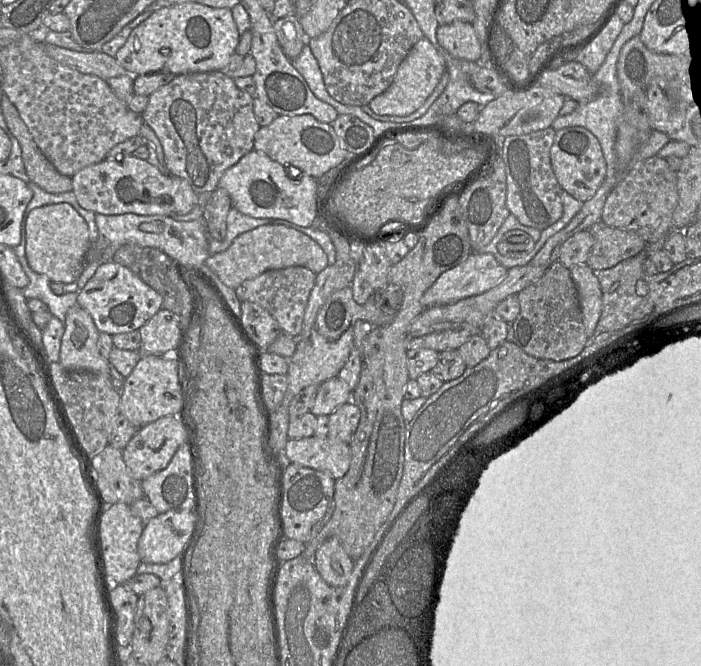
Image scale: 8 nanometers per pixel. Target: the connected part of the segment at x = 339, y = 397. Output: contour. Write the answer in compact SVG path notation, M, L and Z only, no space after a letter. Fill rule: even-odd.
M334 377L320 385L310 412L315 416L329 416L339 406L349 401L352 401L352 392L343 380Z

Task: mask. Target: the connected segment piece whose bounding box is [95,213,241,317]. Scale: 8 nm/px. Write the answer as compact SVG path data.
M95 213L95 222L99 235L110 243L111 248L118 249L126 244L152 247L167 254L177 265L191 266L201 270L217 285L233 312L241 317L241 302L237 298L235 289L224 285L218 276L205 265L210 252L208 250L207 224L203 217L183 222L164 215L137 215L133 213L103 215Z

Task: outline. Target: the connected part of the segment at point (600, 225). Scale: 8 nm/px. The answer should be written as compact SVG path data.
M601 220L593 224L589 231L594 243L586 264L594 271L611 268L622 260L644 251L648 246L637 233L608 226Z

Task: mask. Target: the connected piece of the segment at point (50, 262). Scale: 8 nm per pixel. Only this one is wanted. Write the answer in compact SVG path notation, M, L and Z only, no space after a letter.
M68 203L44 205L33 209L26 221L26 258L30 268L46 275L51 281L64 284L75 283L80 277L91 248L91 236L83 217Z

